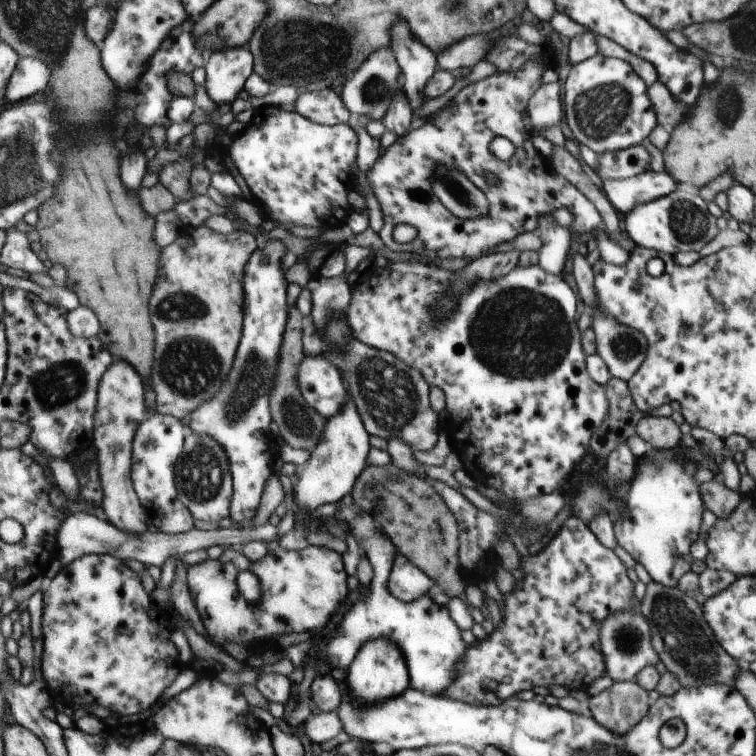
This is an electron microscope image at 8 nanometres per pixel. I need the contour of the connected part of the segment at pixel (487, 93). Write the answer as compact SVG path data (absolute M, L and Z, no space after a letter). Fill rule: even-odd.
M542 54L533 55L527 59L520 69L515 72L495 72L476 82L463 86L457 94L447 101L437 112L417 129L409 130L403 136L398 136L390 146L381 151L378 160L372 164L369 171L365 173L365 180L370 191L376 198L382 218L381 230L377 233L384 246L395 252L412 252L417 257L425 258L462 258L467 263L479 259L485 254L492 254L493 248L501 242L515 240L515 236L523 232L534 232L538 226L538 218L541 215L551 214L556 208L567 208L572 214L569 226L571 234L577 236L585 231L586 227L594 233L593 240L597 244L600 260L621 266L630 253L626 253L618 244L615 244L599 226L598 210L592 205L572 184L569 184L562 176L550 173L548 164L543 155L540 155L531 145L529 128L525 121L525 110L531 95L541 86L540 78L546 70L545 57ZM495 136L503 136L513 144L512 155L501 161L491 155L489 142ZM437 167L460 172L480 190L488 202L487 212L474 219L460 219L453 216L432 193L430 180L432 172ZM485 174L496 176L496 183L489 183ZM397 224L409 224L416 230L415 237L408 243L395 243L391 232Z

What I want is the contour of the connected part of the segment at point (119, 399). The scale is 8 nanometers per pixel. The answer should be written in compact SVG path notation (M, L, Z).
M115 358L100 382L98 398L95 447L98 449L99 470L104 486L102 508L107 520L121 530L144 533L147 531L145 521L148 518L132 479L134 440L137 429L148 418L144 378L129 362Z

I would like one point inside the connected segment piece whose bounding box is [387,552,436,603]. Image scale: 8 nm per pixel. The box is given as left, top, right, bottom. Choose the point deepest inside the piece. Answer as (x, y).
(406, 582)

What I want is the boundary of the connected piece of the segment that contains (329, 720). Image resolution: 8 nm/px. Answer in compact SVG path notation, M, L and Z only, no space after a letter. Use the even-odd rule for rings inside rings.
M335 711L320 712L309 716L299 731L307 735L311 743L323 747L327 747L327 742L332 741L343 732L341 721Z

